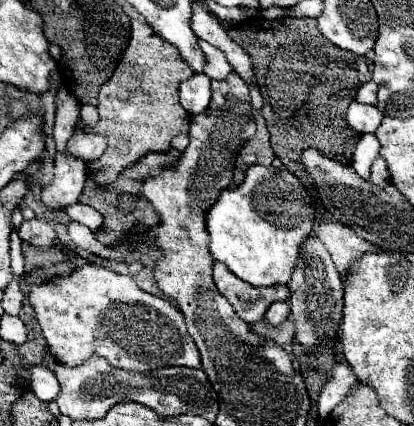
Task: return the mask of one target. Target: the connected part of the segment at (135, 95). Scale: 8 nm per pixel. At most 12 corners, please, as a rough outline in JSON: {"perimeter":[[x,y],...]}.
{"perimeter":[[146,22],[100,88],[108,138],[86,162],[108,186],[190,128],[178,86],[192,68]]}

